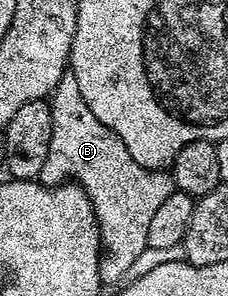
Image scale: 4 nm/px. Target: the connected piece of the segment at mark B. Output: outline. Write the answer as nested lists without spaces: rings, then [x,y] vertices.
[[[68,73],[61,77],[61,81],[49,96],[49,102],[53,117],[53,137],[49,141],[49,157],[45,157],[45,165],[41,168],[38,182],[58,185],[74,181],[85,189],[99,222],[100,273],[104,277],[111,278],[112,275],[115,279],[121,278],[122,275],[130,276],[135,271],[137,257],[141,257],[141,253],[147,247],[149,225],[153,221],[153,216],[166,198],[175,192],[175,182],[166,170],[139,165],[129,153],[129,149],[125,149],[125,141],[121,141],[121,137],[113,133],[113,129],[101,125],[101,121],[93,117],[89,105],[85,105],[85,97],[81,97],[81,89],[77,89],[75,75]]]

